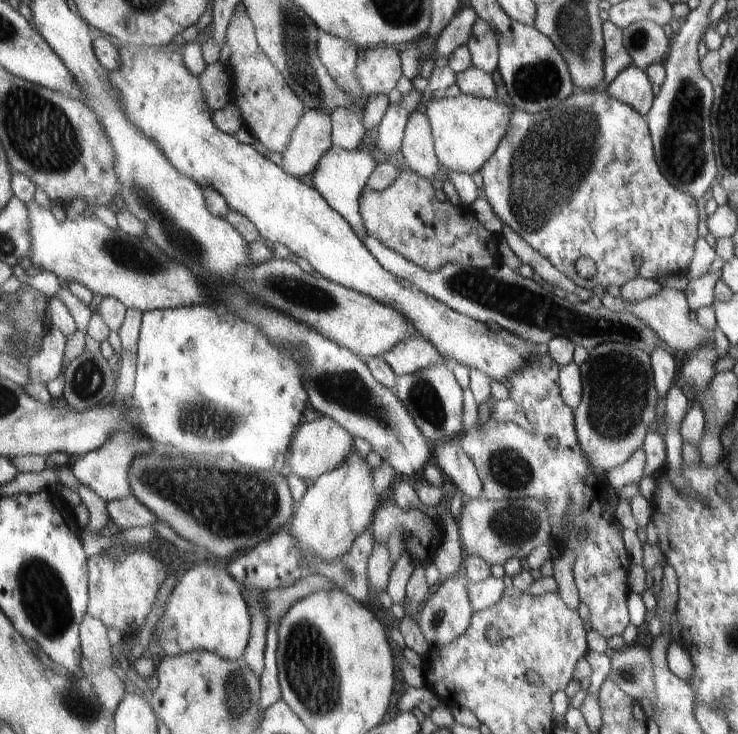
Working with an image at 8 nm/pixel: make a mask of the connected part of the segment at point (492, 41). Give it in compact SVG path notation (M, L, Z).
M480 17L477 18L477 22L473 24L473 32L467 46L471 51L472 61L476 67L483 69L490 75L498 70L500 44L496 30L491 23Z

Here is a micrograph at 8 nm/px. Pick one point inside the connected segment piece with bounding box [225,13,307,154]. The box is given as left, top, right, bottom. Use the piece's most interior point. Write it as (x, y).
(271, 110)

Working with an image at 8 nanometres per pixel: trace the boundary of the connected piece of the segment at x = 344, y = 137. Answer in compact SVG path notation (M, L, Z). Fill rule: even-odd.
M345 107L336 108L331 112L331 118L334 144L348 151L357 150L367 132L363 118Z

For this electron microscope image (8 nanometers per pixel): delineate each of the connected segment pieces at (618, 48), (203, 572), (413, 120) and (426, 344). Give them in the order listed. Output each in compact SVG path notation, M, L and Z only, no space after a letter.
M609 21L602 22L603 72L602 88L609 84L619 72L632 64L622 45L622 30Z
M200 562L176 582L163 615L157 624L156 636L169 657L193 651L217 653L224 659L243 658L250 646L252 616L241 586L226 570Z
M415 111L408 118L402 154L408 168L426 179L441 177L440 160L434 143L434 132L426 112Z
M411 335L402 340L383 358L398 376L411 374L432 364L444 363L443 356L427 339Z

